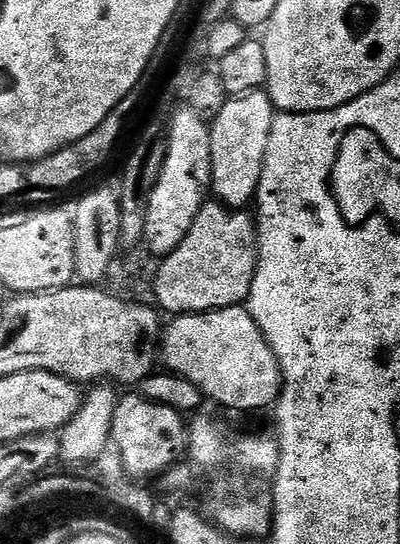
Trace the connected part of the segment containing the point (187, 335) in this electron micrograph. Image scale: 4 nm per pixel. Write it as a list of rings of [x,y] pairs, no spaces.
[[[244,305],[204,314],[183,314],[164,327],[159,358],[171,374],[191,380],[206,399],[229,410],[265,410],[281,394],[281,369],[275,352]]]

